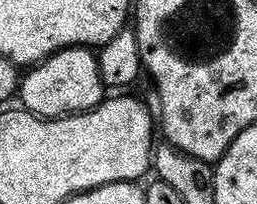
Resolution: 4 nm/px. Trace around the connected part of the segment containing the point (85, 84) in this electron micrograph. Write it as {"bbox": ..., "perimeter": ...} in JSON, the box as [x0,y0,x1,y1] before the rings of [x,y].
{"bbox":[17,45,105,117],"perimeter":[[[85,45],[58,49],[22,74],[17,97],[23,100],[20,101],[22,108],[36,113],[38,117],[65,117],[68,113],[83,113],[105,97],[105,86],[99,74],[99,58]]]}

